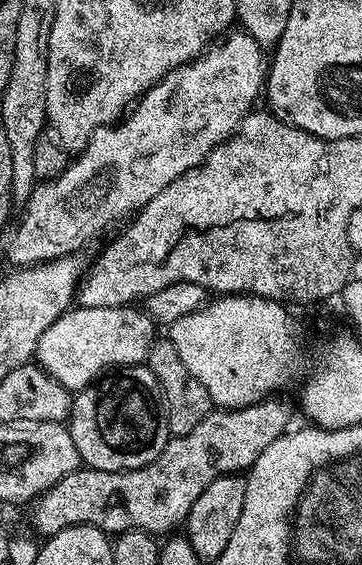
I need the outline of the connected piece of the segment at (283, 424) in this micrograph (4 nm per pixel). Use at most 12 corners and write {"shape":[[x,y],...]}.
{"shape":[[265,398],[206,414],[154,462],[81,466],[35,503],[47,538],[171,533],[289,431]]}

